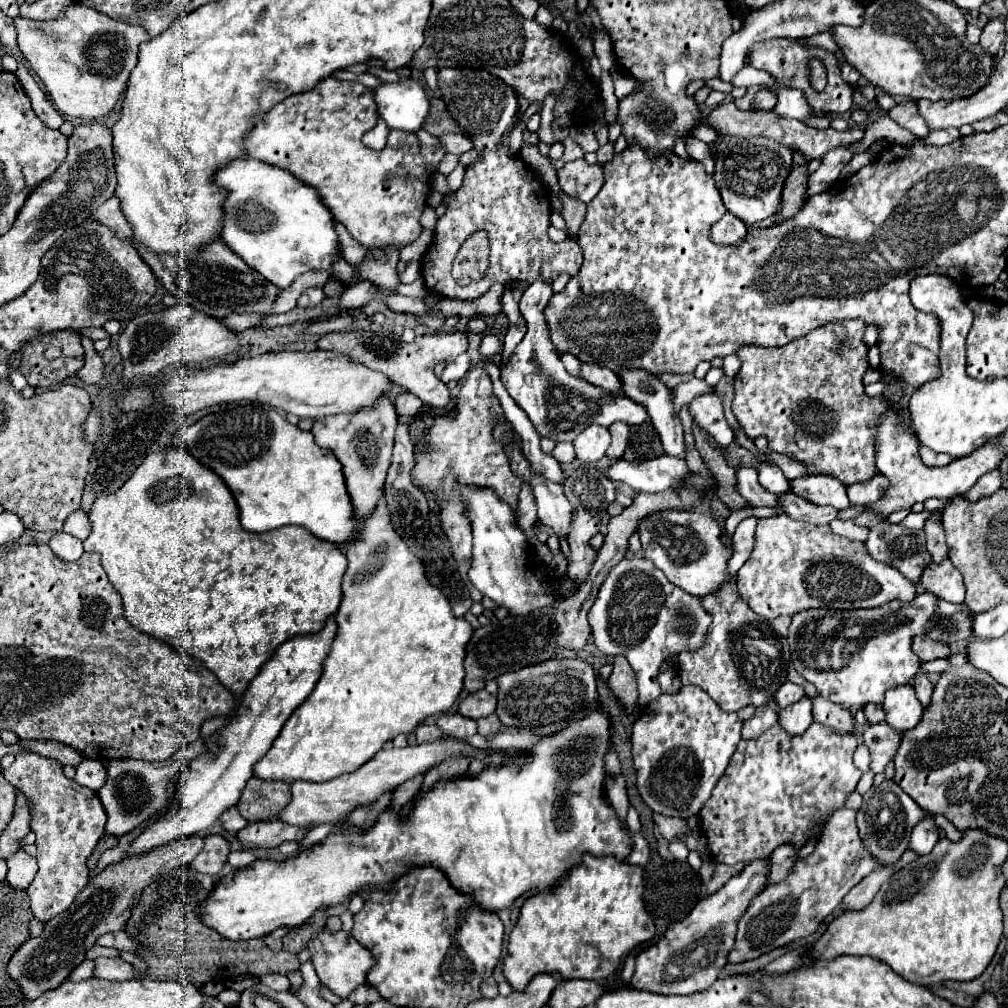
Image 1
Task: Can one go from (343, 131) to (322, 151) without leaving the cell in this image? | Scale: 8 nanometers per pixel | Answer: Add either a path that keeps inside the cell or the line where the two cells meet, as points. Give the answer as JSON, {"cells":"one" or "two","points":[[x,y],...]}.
{"cells":"one","points":[[329,138]]}

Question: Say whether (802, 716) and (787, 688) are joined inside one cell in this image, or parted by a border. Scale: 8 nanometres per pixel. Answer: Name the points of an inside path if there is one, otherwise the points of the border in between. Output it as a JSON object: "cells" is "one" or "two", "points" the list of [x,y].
{"cells":"two","points":[[779,710],[788,708],[790,705],[793,705],[794,703],[801,701],[806,696]]}

